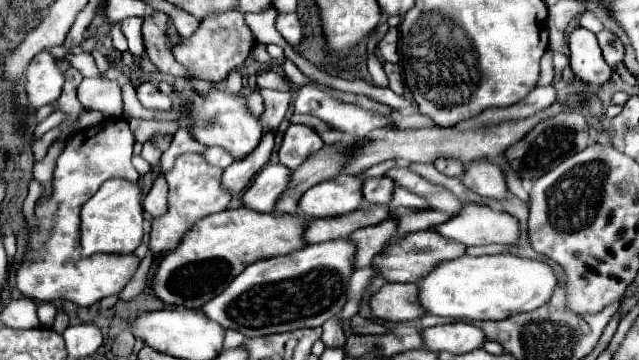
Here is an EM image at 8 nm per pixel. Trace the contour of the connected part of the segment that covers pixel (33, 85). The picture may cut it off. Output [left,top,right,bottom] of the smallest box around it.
[27,50,65,106]

